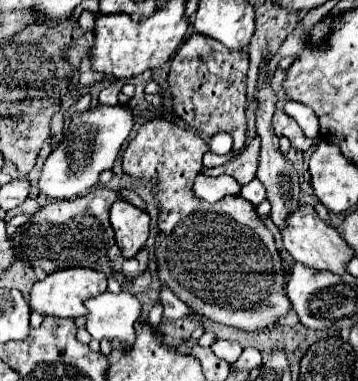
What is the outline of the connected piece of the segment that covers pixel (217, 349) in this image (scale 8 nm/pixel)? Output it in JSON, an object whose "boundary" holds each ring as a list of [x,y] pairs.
{"boundary":[[[217,339],[211,349],[213,349],[213,353],[215,353],[217,357],[225,359],[229,365],[235,363],[235,359],[237,359],[237,357],[241,355],[241,351],[243,351],[243,347],[241,347],[239,343],[231,343],[231,341],[223,341],[223,339]]]}

